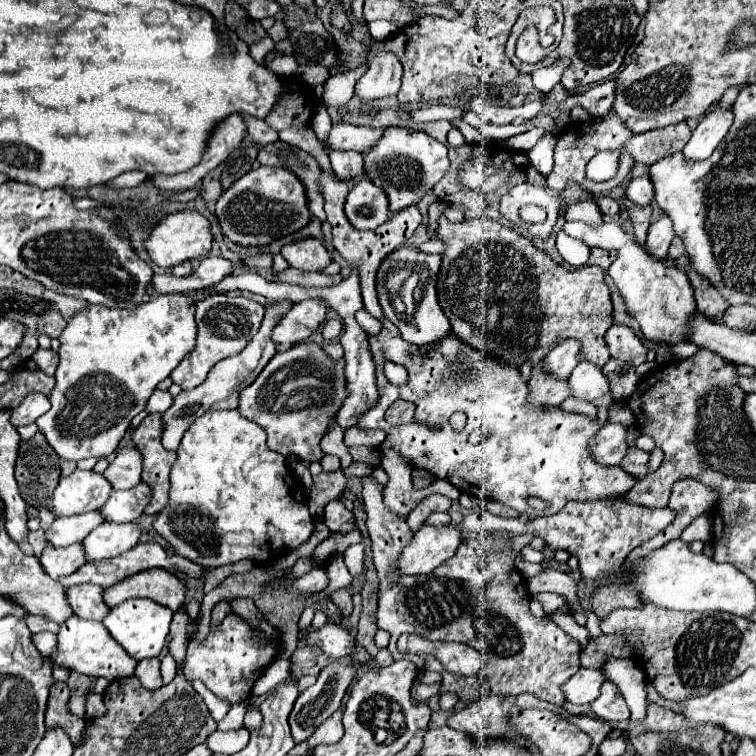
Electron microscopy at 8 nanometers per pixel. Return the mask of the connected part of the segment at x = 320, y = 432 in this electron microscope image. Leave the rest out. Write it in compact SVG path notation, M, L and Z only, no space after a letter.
M300 342L286 352L278 352L256 382L240 392L238 410L244 418L266 430L272 450L284 456L300 456L304 462L320 462L324 456L320 440L332 428L336 412L342 408L346 396L344 358L334 362L320 344Z

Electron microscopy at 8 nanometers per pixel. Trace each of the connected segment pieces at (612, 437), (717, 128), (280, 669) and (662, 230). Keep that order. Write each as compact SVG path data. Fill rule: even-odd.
M604 424L596 436L590 440L590 452L594 460L602 466L616 466L624 458L628 448L626 444L626 426L622 424Z
M714 106L712 110L708 110L706 118L700 120L696 130L692 132L690 142L682 150L684 158L688 158L688 160L706 160L706 158L710 158L712 152L716 150L716 146L720 144L720 140L730 130L732 122L734 122L732 108Z
M276 658L264 672L262 676L254 682L250 694L252 696L262 696L270 690L274 690L278 684L290 678L290 660L288 658Z
M662 216L660 220L650 224L648 238L646 238L646 248L654 258L664 260L672 240L674 240L674 230L672 230L672 220L668 216Z

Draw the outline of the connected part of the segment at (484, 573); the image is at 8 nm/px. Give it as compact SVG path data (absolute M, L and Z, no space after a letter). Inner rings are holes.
M478 536L478 538L470 538L470 540L462 542L462 544L458 546L456 554L454 554L448 562L444 562L442 566L438 566L434 572L424 574L424 576L404 576L404 580L398 580L396 588L384 588L384 592L380 594L380 600L378 600L376 624L378 624L378 628L390 632L388 650L390 650L392 658L394 658L394 660L406 658L406 660L412 660L418 670L438 672L438 674L442 676L442 692L456 692L456 694L460 696L460 700L468 700L468 702L474 702L474 700L484 698L484 696L490 696L490 694L504 694L504 696L508 696L508 694L512 694L512 696L532 694L532 696L536 696L536 698L540 698L540 700L546 700L546 702L550 702L550 704L560 706L560 704L564 702L564 694L560 692L560 684L564 684L564 680L568 680L570 676L574 676L574 674L578 672L578 668L580 668L580 662L578 662L580 644L578 644L578 640L574 640L570 634L566 634L560 626L556 626L550 618L542 618L542 620L540 620L540 618L536 618L536 616L530 612L530 608L528 608L530 592L528 592L528 588L526 588L524 578L522 578L520 572L514 568L514 556L512 556L510 550L508 550L510 542L512 542L512 538L506 538L506 536ZM404 632L416 632L418 636L422 636L422 638L426 638L426 640L456 640L456 642L460 642L460 644L466 644L466 646L476 648L486 662L484 662L484 666L482 666L482 670L480 670L478 676L456 676L456 674L452 674L452 672L444 672L442 664L440 664L434 656L426 656L426 654L416 654L416 656L406 654L406 656L400 656L400 652L398 652L398 648L396 648L396 640L398 640L398 636L404 634Z

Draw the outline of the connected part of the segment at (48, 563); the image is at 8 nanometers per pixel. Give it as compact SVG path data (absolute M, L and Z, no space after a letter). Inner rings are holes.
M74 544L68 548L48 548L46 546L40 556L40 564L44 572L52 580L58 582L62 576L74 574L76 568L84 564L84 556L80 556L80 544Z

